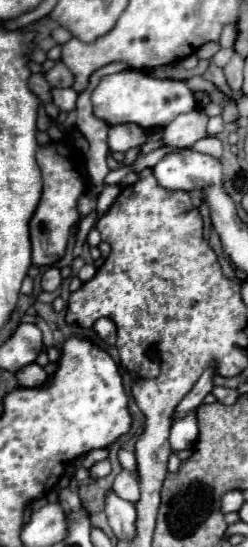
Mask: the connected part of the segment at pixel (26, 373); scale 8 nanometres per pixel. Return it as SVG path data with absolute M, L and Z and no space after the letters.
M30 364L30 366L26 366L24 370L16 372L16 376L18 376L20 384L22 384L22 386L28 386L28 388L42 386L42 384L46 382L46 378L48 378L48 374L44 372L44 368L40 368L38 364Z

